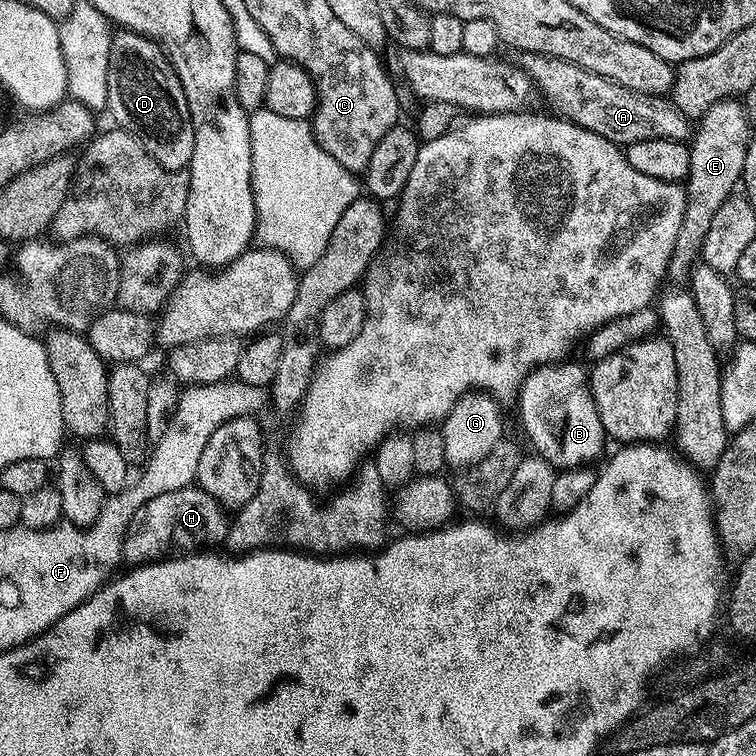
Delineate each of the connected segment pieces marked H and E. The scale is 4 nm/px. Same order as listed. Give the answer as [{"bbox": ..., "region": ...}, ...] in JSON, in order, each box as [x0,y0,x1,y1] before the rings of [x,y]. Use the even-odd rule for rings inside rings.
[{"bbox":[123,486,229,566],"region":[[[189,486],[170,490],[148,502],[132,521],[131,531],[124,537],[123,559],[135,566],[161,559],[173,551],[172,544],[177,544],[180,550],[200,550],[205,545],[215,545],[212,544],[215,540],[223,541],[227,537],[229,523],[229,509],[204,488]]]},{"bbox":[667,98,752,282],"region":[[[736,98],[722,99],[710,106],[699,119],[700,126],[693,133],[691,150],[691,170],[685,183],[687,194],[686,213],[678,230],[667,277],[674,282],[685,281],[699,257],[706,233],[710,230],[710,221],[722,202],[728,200],[743,179],[746,158],[746,146],[752,139],[752,126],[746,118],[743,103]]]}]

